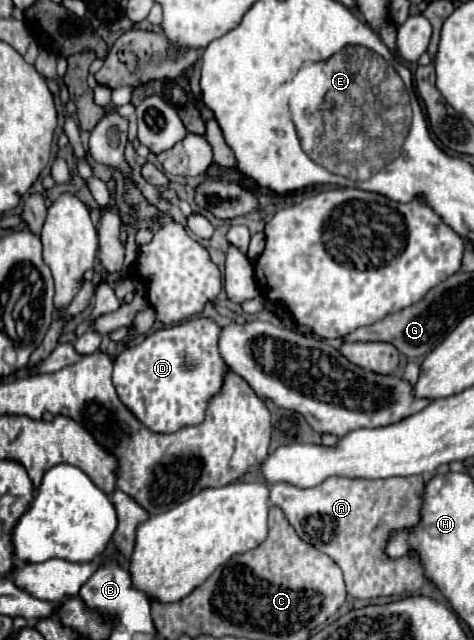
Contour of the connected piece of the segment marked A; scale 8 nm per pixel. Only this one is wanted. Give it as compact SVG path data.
M421 475L411 477L391 477L391 479L325 479L319 487L299 489L291 483L275 483L271 487L271 503L279 505L287 521L295 527L297 535L311 543L315 549L327 553L343 571L347 593L357 599L373 599L387 595L407 595L417 591L425 583L423 565L415 551L399 559L391 559L385 553L389 539L401 529L413 529L421 519L425 481Z

